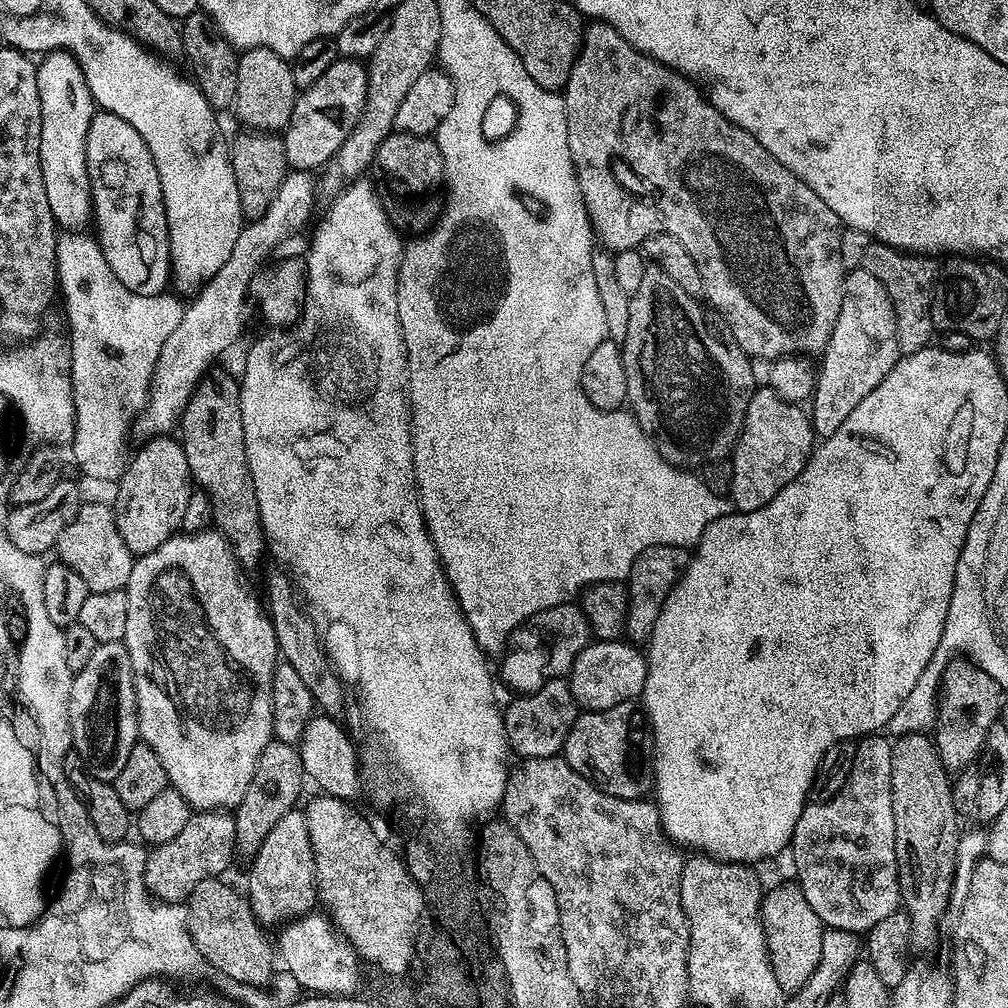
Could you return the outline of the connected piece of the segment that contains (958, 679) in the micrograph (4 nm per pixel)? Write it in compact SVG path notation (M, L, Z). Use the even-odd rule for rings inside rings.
M967 658L949 660L947 668L938 677L938 723L934 729L934 743L945 768L959 770L977 763L990 726L1001 719L1000 695L1000 683L990 678L986 670L977 668Z

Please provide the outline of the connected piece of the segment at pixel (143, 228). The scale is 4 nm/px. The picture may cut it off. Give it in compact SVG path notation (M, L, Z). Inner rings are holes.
M103 110L97 111L86 138L86 162L92 183L94 228L100 231L98 243L106 262L110 262L110 270L114 270L114 274L118 274L118 282L122 282L122 286L134 294L161 295L167 289L164 287L170 284L172 274L166 206L162 198L162 182L158 182L158 170L146 142L142 142L142 134L138 134L138 130L134 130L126 118L118 118L118 114Z

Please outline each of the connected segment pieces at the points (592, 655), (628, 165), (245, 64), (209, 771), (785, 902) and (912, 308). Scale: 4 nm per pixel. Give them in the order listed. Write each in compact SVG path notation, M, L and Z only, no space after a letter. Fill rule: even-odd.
M624 638L618 640L593 639L574 658L566 679L581 709L590 712L610 710L610 706L635 701L643 693L648 673L648 657L641 649L639 652L635 647L639 648L635 643Z
M592 22L585 27L584 43L580 45L580 52L576 55L576 61L570 70L570 78L562 89L562 95L566 110L566 142L570 146L570 158L574 162L576 181L588 211L588 218L594 225L595 239L599 243L601 240L609 248L609 253L615 254L627 248L643 245L649 236L657 232L674 234L674 238L678 238L678 242L682 242L682 246L686 246L686 254L690 254L690 258L694 258L694 262L698 266L698 274L702 274L703 299L723 320L724 325L730 330L730 334L734 334L738 346L742 346L742 350L748 353L749 357L765 356L770 360L775 360L778 356L823 353L831 338L835 323L838 322L839 311L842 310L846 269L842 266L842 254L836 256L836 244L832 244L832 240L836 240L836 230L842 225L838 214L834 214L834 210L830 210L830 206L826 206L826 202L822 202L822 198L818 198L818 194L814 194L814 190L810 190L810 186L806 186L806 182L800 183L800 192L804 192L804 196L796 196L796 208L792 208L792 196L788 196L788 200L784 200L784 208L776 208L776 184L764 184L764 176L756 176L756 172L752 172L752 168L748 168L748 164L744 164L744 134L747 131L731 124L687 76L683 76L675 68L668 68L662 62L639 52L609 24ZM652 110L664 110L662 116L668 116L668 112L678 112L676 116L684 118L684 128L664 128L664 124L652 124L652 128L640 128L640 124L632 125L632 122L636 122L638 118L652 114ZM628 128L632 128L632 132L628 132L628 152L632 152L632 160L628 160L628 152L624 152L624 156L620 156L620 164L612 164L612 172L610 172L608 142L612 140L610 142L610 146L612 146L614 138L618 140L618 134L626 132Z
M245 48L238 56L238 94L234 113L244 123L243 127L257 132L283 133L290 122L290 114L296 105L298 89L294 82L292 65L274 50Z
M205 530L202 532L186 532L181 531L179 534L170 537L166 542L162 542L162 546L158 546L158 550L150 550L150 554L145 556L137 556L133 559L132 569L130 570L130 578L128 579L127 594L130 602L130 611L126 618L126 634L124 635L123 644L128 648L130 654L130 666L134 674L134 686L136 687L136 713L138 714L138 722L140 723L139 739L149 744L153 748L154 753L158 754L158 759L162 762L162 767L168 775L168 783L171 787L178 790L178 794L182 794L182 798L186 798L186 802L194 810L201 812L214 812L217 810L232 810L237 804L242 802L242 794L246 794L246 786L250 786L250 778L254 778L256 767L258 766L258 758L262 754L262 750L266 750L268 743L273 740L272 735L272 695L274 694L274 674L276 673L276 665L280 656L280 648L276 645L276 635L274 634L274 626L272 625L272 617L268 615L265 605L248 589L248 584L244 581L245 573L242 571L236 555L232 553L232 547L228 545L228 539L218 530Z
M799 883L780 884L763 893L760 906L760 920L764 923L764 933L768 939L768 961L772 964L774 978L782 986L785 994L799 990L814 974L822 950L822 934L825 925L821 924L818 914L810 910L810 902L802 894Z
M871 241L862 256L861 269L870 272L885 286L895 310L896 334L901 355L917 353L931 345L936 334L932 318L932 292L938 268L931 257L903 252L884 243Z

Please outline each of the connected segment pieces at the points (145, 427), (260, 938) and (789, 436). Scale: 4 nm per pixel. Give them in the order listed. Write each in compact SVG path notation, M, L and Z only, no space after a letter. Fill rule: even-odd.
M289 171L282 186L278 186L278 194L274 194L274 202L270 202L266 214L245 223L222 270L218 270L218 274L214 274L214 278L195 293L193 300L196 301L185 307L182 322L178 322L170 338L166 338L162 354L158 356L150 399L134 425L136 434L151 438L171 433L177 427L198 382L219 361L216 359L239 338L244 328L244 311L250 307L251 280L273 259L272 251L283 240L290 239L312 216L312 207L316 204L314 177L312 172Z
M211 876L206 882L198 882L189 894L186 907L188 910L188 929L192 935L194 946L202 954L205 965L217 968L224 976L229 976L229 981L238 984L249 984L255 988L264 988L271 985L274 979L272 956L274 960L274 944L268 941L265 925L258 923L254 910L250 906L247 895L227 884L227 879Z
M757 387L750 398L744 428L732 449L732 507L737 512L753 512L778 494L806 466L812 456L814 433L809 413L801 405L791 404L770 387Z

